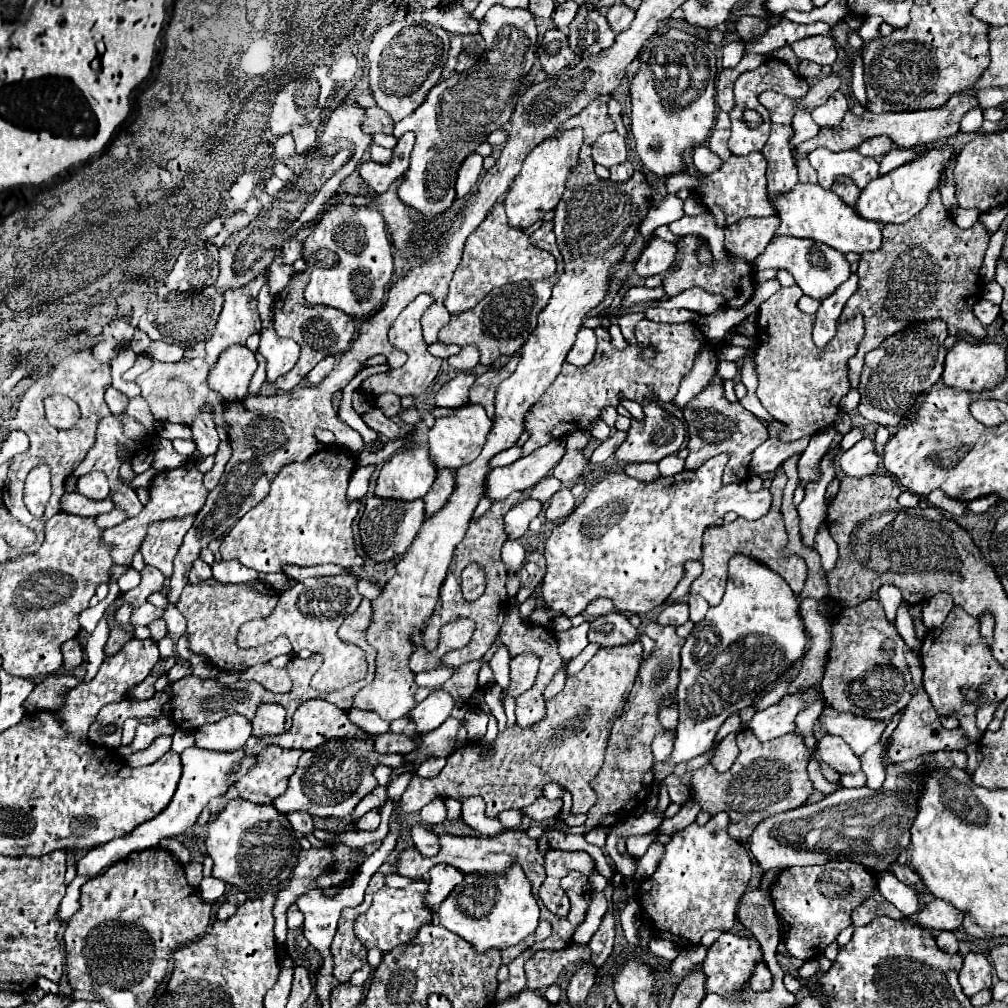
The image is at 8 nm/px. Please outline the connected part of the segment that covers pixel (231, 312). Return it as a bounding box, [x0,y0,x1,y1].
[205,273,265,367]

